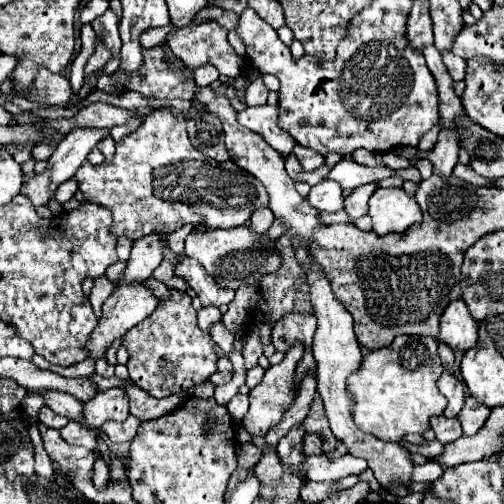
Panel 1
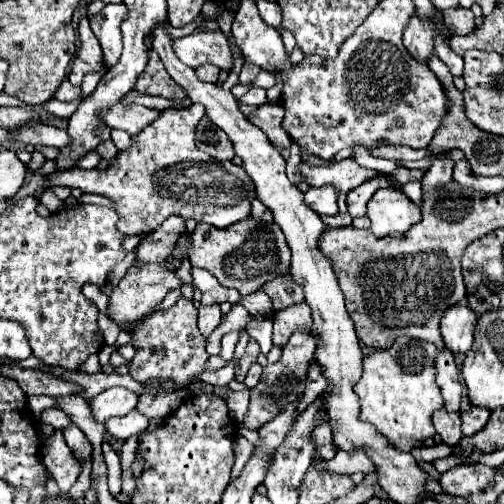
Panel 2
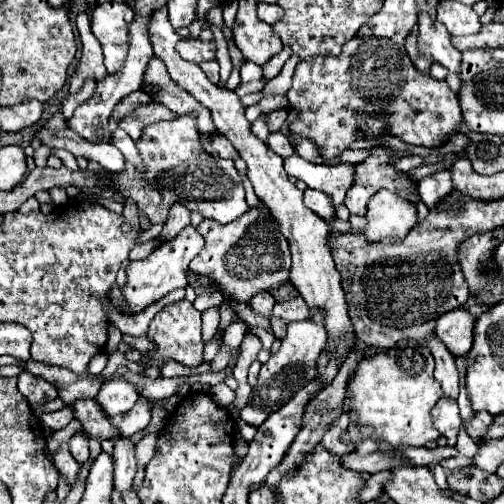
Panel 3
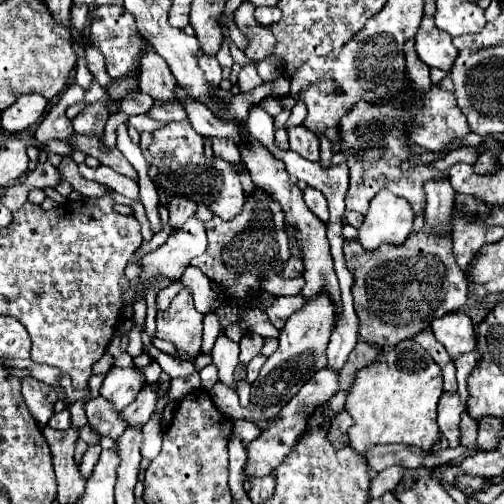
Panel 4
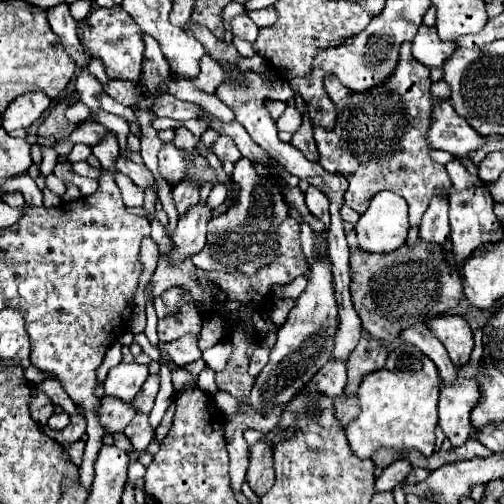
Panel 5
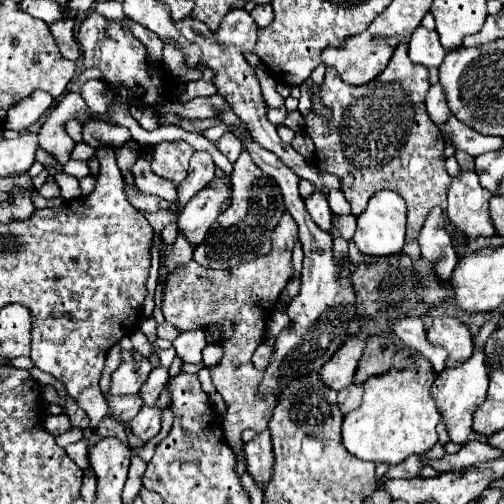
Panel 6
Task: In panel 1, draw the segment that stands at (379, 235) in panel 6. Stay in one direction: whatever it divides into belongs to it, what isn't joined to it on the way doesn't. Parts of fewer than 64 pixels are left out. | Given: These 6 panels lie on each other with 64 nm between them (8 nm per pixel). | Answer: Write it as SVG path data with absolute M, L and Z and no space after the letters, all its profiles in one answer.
M380 188L370 198L370 216L374 232L384 236L390 232L406 232L412 224L422 222L422 210L416 200L402 188Z

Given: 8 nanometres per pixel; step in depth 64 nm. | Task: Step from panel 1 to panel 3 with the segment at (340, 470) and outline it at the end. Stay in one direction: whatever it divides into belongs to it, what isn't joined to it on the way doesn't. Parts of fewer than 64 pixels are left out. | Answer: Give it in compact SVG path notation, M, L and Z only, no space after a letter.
M372 440L362 442L358 448L354 448L350 454L344 456L344 462L348 468L358 470L358 472L368 472L368 474L376 474L380 470L388 470L390 466L394 466L392 458L382 456L382 452L378 452L378 448L374 446Z

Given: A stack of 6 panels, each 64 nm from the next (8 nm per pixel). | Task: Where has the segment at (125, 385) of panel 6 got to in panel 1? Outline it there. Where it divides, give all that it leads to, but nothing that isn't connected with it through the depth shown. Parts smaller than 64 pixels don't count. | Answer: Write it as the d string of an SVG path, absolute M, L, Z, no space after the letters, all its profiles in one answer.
M122 388L98 392L92 400L84 404L84 420L94 430L100 430L100 426L106 420L124 422L126 418L128 418L128 398Z

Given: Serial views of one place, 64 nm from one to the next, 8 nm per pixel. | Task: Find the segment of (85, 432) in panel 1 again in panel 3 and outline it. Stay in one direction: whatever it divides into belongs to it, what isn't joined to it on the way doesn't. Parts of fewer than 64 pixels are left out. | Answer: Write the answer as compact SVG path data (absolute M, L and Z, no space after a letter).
M76 434L76 436L72 436L70 440L68 440L68 446L70 446L70 450L72 450L72 456L76 458L76 462L78 464L84 464L86 460L88 460L88 440L84 438L84 436L80 436L80 434Z

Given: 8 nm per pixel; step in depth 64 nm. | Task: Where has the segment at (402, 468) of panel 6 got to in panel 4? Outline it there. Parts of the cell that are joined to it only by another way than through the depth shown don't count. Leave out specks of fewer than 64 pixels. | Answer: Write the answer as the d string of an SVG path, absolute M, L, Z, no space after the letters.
M392 466L392 468L386 468L384 472L378 472L378 476L372 478L372 488L370 488L370 498L380 498L386 490L394 490L400 482L400 476L402 476L404 468L400 466Z

